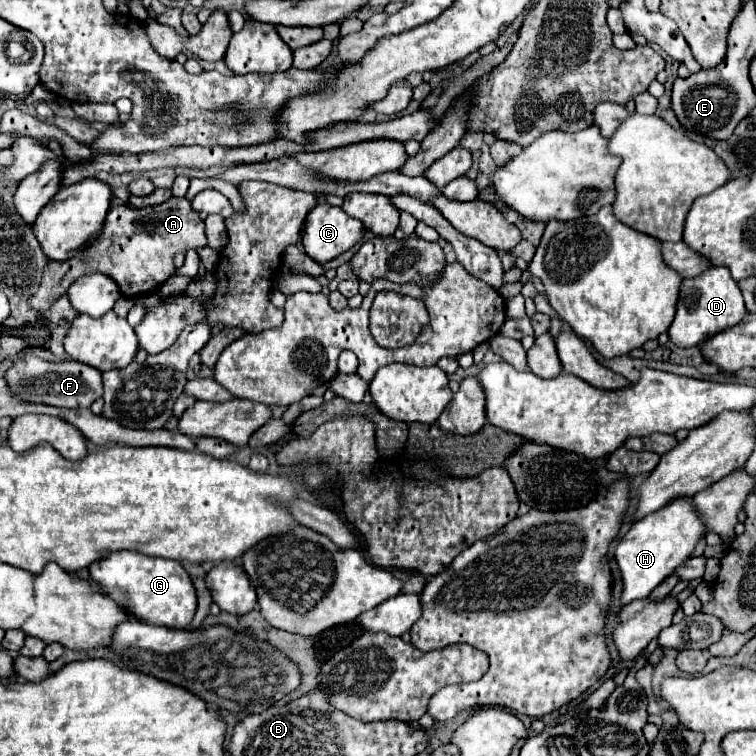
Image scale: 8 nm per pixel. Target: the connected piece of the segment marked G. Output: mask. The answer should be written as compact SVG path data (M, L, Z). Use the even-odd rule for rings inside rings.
M117 551L89 565L91 579L97 581L111 599L115 599L133 617L163 627L187 629L197 607L195 587L179 561L147 557L133 551Z

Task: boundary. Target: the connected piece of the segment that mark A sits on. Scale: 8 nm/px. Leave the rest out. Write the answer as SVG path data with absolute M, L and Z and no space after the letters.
M171 197L163 205L145 209L131 209L127 205L113 207L105 219L99 239L79 249L73 259L49 261L43 273L41 289L37 295L33 295L33 299L29 299L29 305L41 311L43 307L59 299L81 275L95 271L111 275L125 297L137 299L155 291L175 273L175 253L185 253L199 247L205 247L205 223L203 219L199 219L199 213L191 209L191 203L187 199Z

